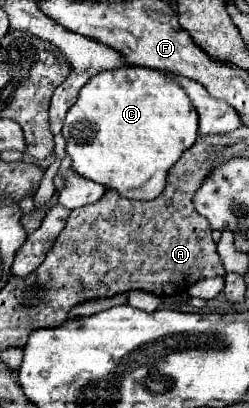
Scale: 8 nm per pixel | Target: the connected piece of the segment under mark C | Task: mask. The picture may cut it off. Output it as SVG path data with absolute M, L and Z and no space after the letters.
M122 66L120 70L94 74L86 86L80 88L76 104L66 114L62 132L66 138L66 152L72 158L72 168L80 176L114 188L124 198L152 200L162 194L170 166L174 166L182 152L196 142L198 114L184 88L160 70Z

